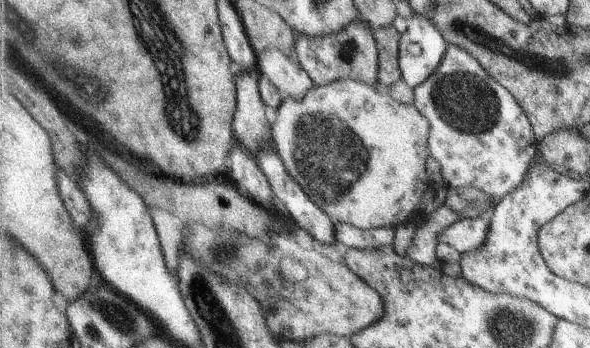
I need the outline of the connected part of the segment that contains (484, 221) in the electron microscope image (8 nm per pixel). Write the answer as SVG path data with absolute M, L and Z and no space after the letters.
M490 215L477 219L463 219L444 228L438 236L438 242L445 242L460 253L480 251L480 246L491 235Z

